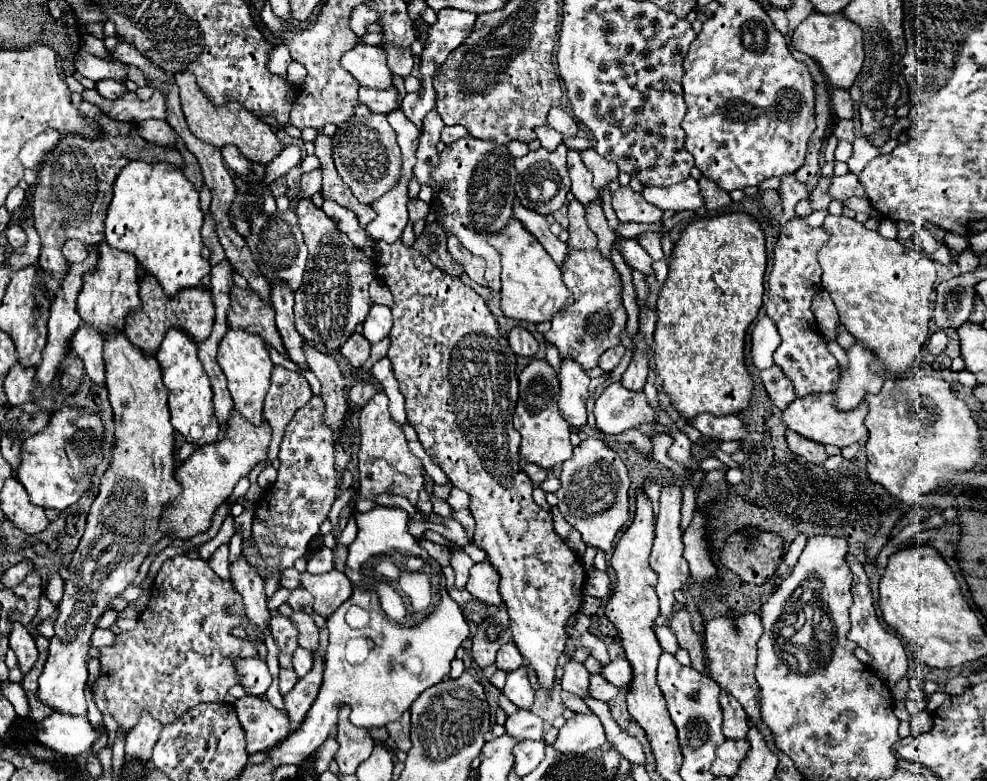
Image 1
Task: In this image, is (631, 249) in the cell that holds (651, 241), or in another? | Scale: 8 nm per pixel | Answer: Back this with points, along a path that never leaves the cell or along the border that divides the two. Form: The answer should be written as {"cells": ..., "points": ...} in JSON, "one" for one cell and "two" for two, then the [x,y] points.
{"cells":"two","points":[[637,240],[637,242],[639,242],[639,244],[641,244],[641,246],[651,255],[651,258],[653,258],[654,261]]}

